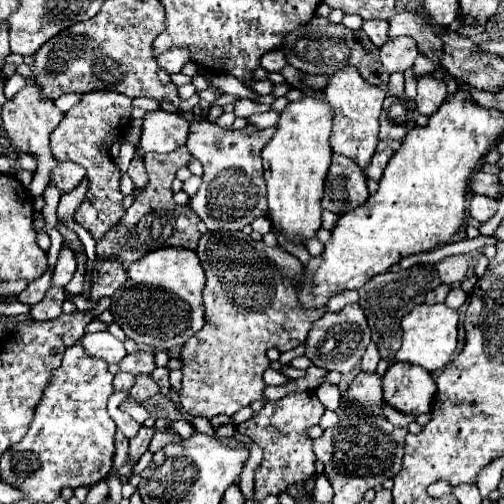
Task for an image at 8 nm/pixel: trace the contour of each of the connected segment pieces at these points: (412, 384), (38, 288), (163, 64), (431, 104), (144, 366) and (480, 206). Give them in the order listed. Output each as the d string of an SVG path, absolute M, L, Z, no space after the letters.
M395 361L383 375L383 401L401 413L431 413L437 393L435 379L425 369Z
M45 271L45 275L39 277L35 283L29 283L27 289L17 295L17 299L19 299L21 303L27 303L27 305L39 303L39 301L43 299L45 291L51 287L51 275L53 275L53 271Z
M173 47L157 57L157 63L167 73L179 73L185 63L189 63L189 49L187 47Z
M429 75L421 77L417 81L417 97L415 97L415 103L417 103L417 111L425 117L431 117L439 107L441 103L447 99L447 87L445 87L445 81L437 81Z
M137 351L133 355L127 355L121 363L119 363L121 371L127 373L151 373L155 369L155 361L153 361L153 353L145 353L145 351Z
M473 195L469 201L469 215L477 221L487 221L497 211L497 199L485 195Z

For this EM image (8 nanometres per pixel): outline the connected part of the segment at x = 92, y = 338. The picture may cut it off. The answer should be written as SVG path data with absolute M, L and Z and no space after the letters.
M109 331L89 333L83 337L83 345L89 355L105 359L107 363L119 363L127 353L119 339L115 339Z

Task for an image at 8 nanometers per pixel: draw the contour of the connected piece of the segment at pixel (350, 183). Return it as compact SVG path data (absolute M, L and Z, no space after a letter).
M333 155L327 179L325 193L321 199L323 211L331 211L335 215L343 215L359 205L363 205L369 197L363 171L347 157Z

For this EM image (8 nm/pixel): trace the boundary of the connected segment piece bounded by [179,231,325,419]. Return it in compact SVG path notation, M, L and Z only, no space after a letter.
M217 231L205 233L199 239L197 255L207 275L207 285L203 291L203 303L207 311L205 327L195 333L185 347L181 349L181 363L183 363L183 391L181 391L181 405L191 415L201 417L215 417L215 415L233 415L241 407L251 405L253 401L263 397L265 381L263 373L269 369L267 349L276 347L285 352L301 345L311 331L313 323L325 313L321 309L303 309L297 301L297 289L291 285L291 275L301 277L303 267L297 257L283 251L279 245L267 247L263 241L255 241L243 231Z

